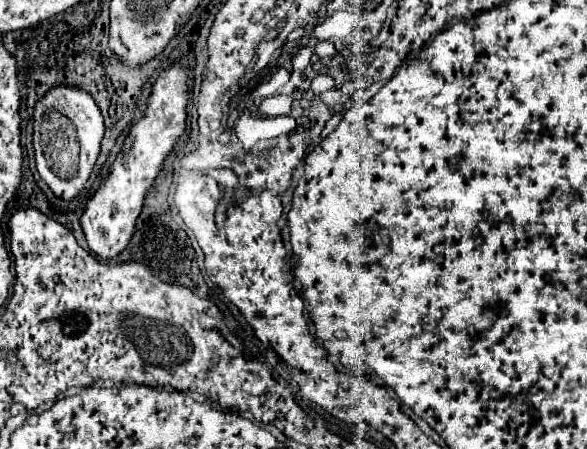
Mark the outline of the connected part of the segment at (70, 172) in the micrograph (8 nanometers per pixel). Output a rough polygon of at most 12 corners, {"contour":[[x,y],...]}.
{"contour":[[55,87],[37,101],[41,179],[73,201],[101,153],[93,97]]}

